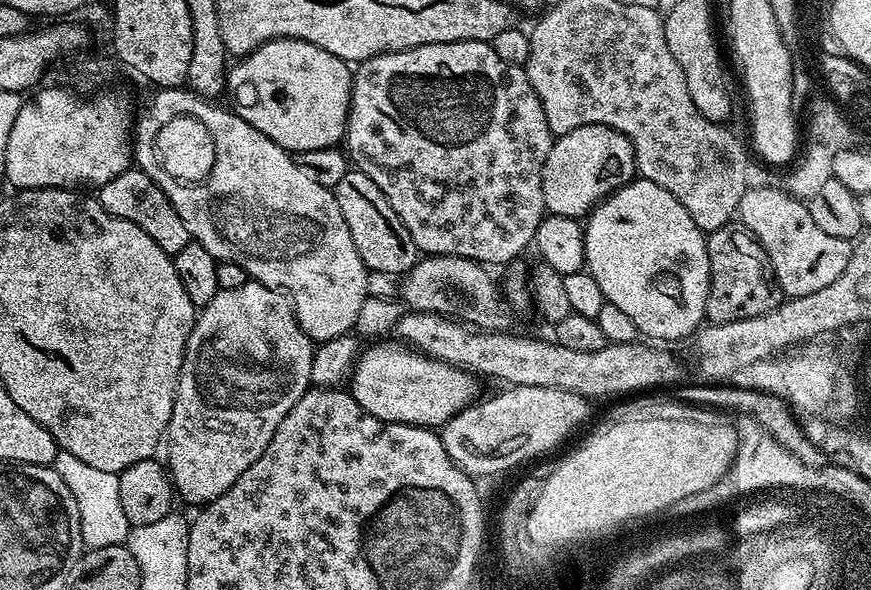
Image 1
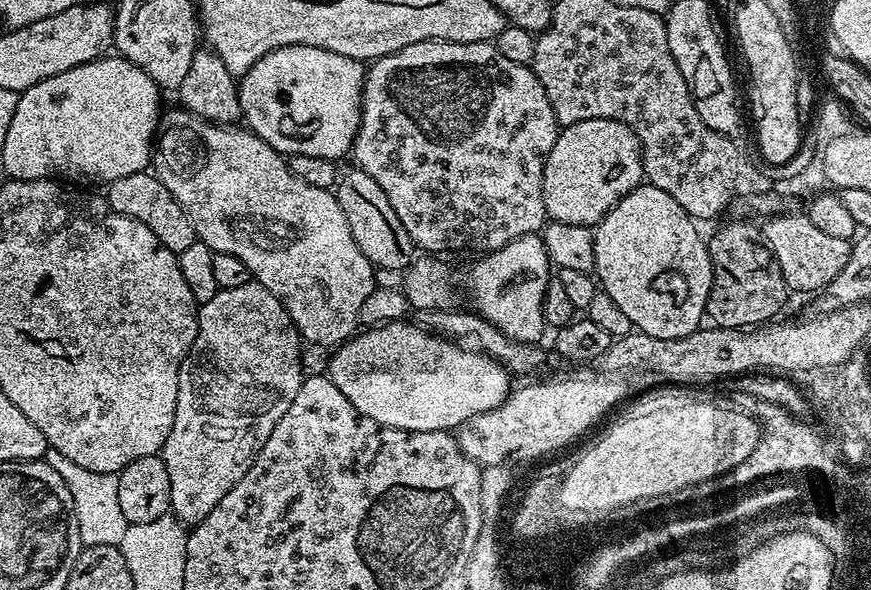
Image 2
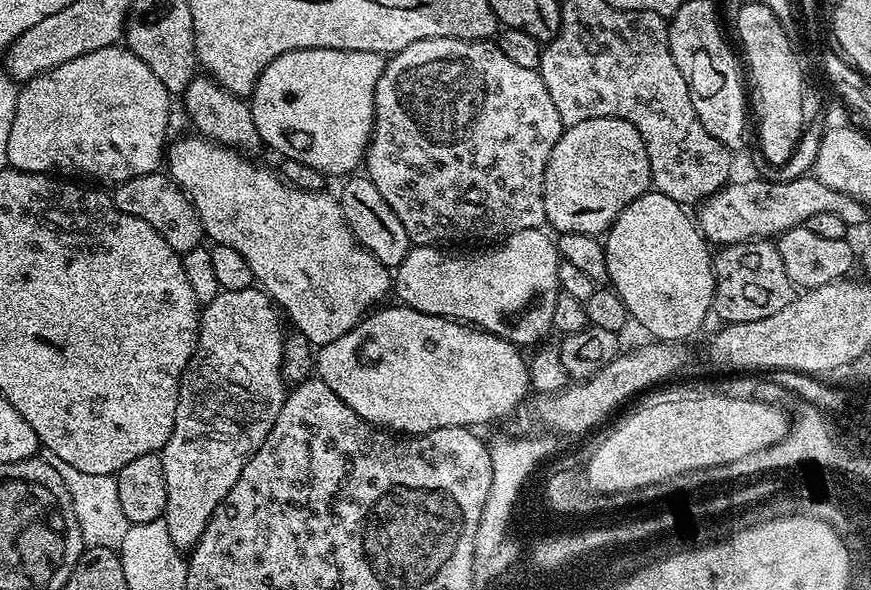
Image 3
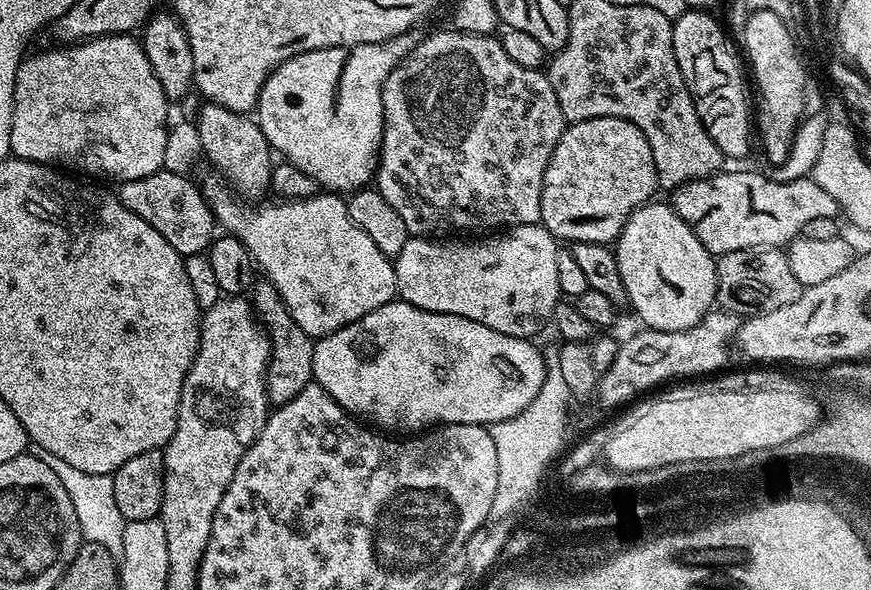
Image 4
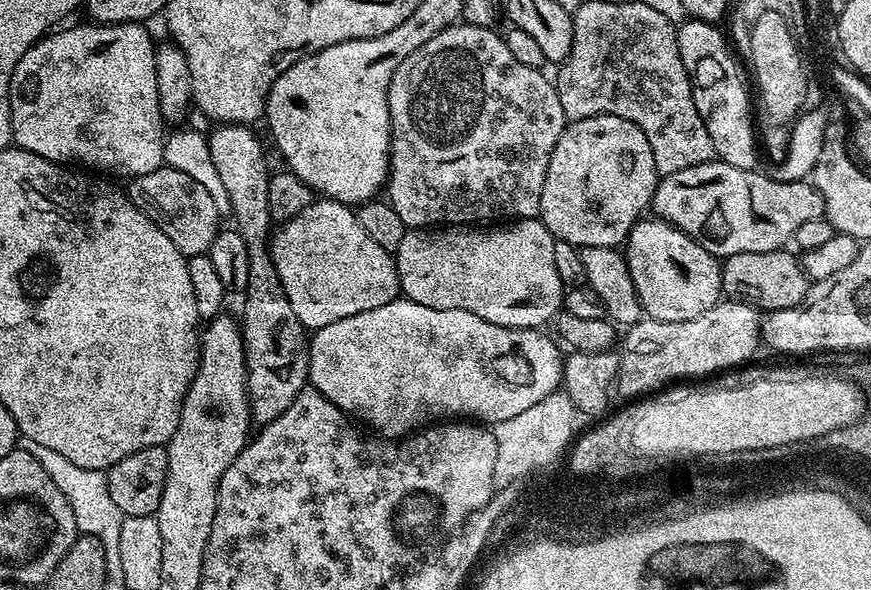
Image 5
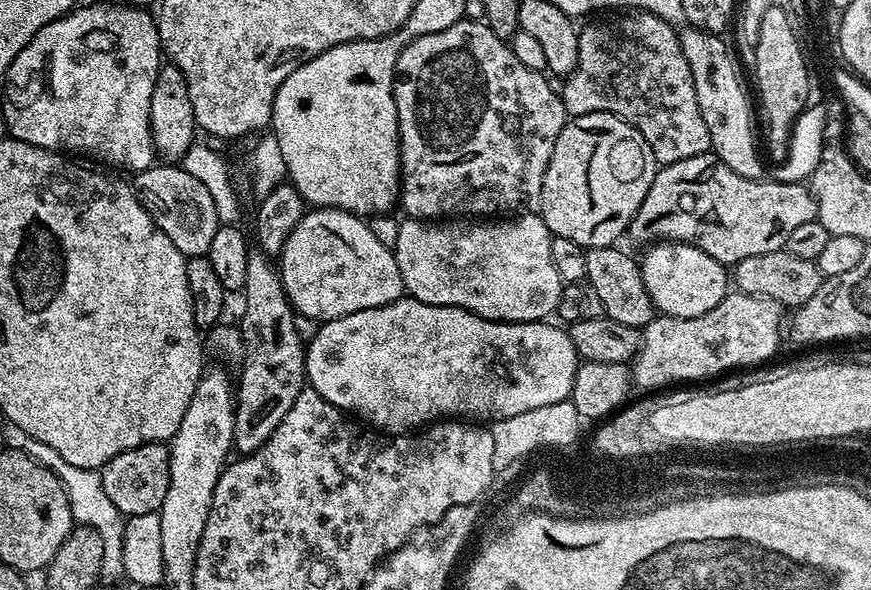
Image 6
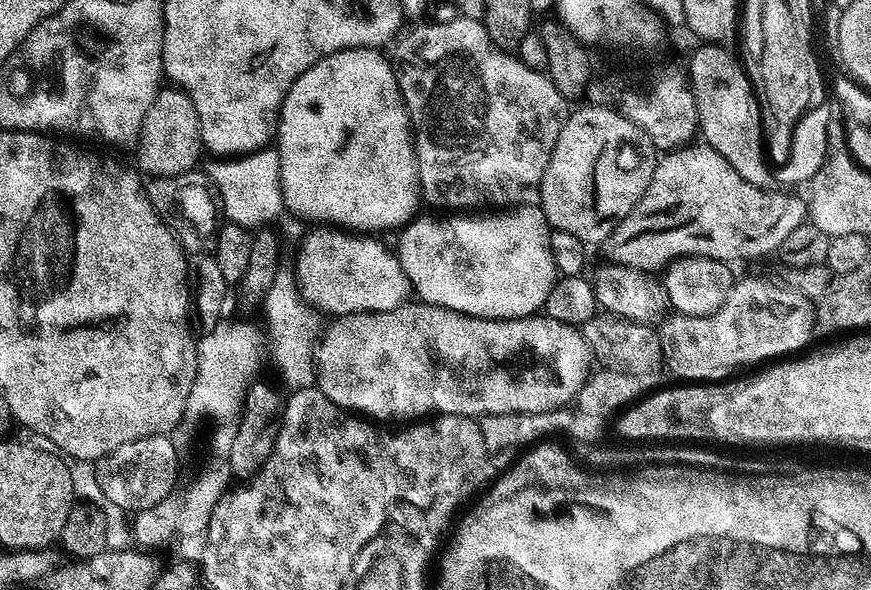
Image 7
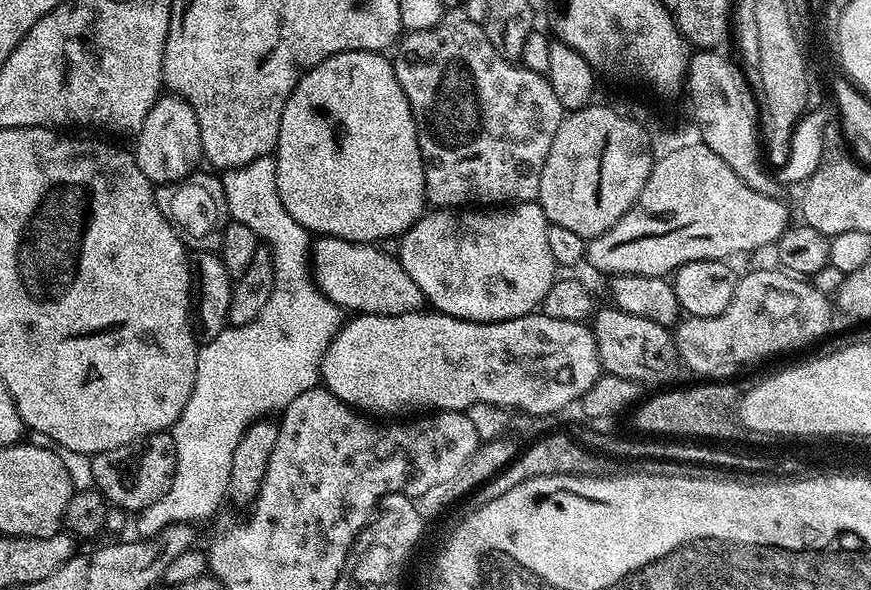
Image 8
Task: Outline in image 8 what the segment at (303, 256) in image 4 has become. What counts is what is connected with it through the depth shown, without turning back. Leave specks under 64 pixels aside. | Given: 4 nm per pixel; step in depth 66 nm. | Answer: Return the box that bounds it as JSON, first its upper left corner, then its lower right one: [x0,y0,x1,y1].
[310,236,426,316]

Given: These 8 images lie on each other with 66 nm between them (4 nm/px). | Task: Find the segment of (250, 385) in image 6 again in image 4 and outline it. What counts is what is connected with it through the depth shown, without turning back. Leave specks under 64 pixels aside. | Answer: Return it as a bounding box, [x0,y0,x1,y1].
[194,102,314,406]

